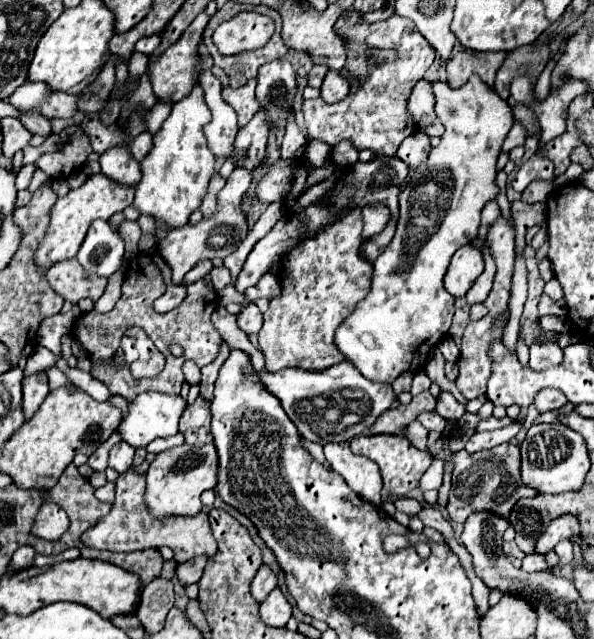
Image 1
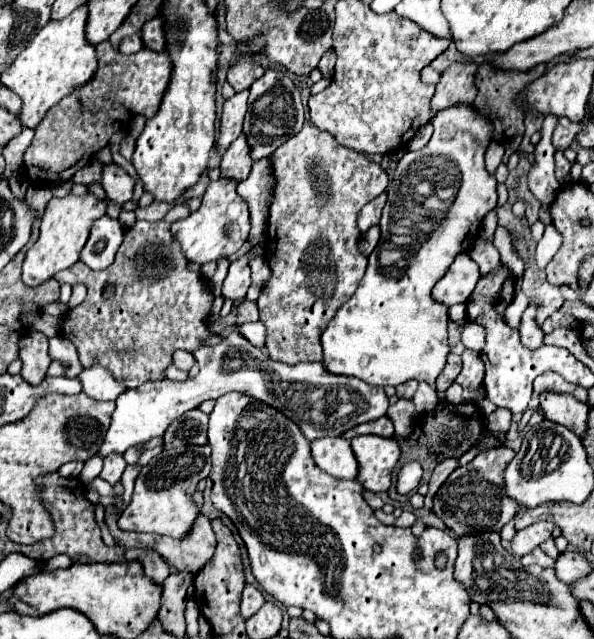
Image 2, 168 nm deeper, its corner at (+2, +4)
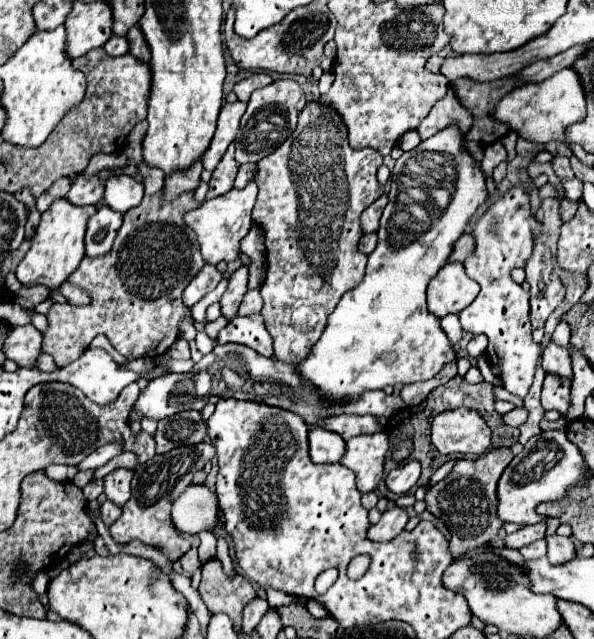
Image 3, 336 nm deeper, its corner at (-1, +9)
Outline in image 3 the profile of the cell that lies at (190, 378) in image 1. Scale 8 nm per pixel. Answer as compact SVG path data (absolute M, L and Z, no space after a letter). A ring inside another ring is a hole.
M179 337L179 341L175 341L175 345L167 351L173 359L189 359L191 355L189 355L189 345L187 345L187 341L183 339L183 337Z

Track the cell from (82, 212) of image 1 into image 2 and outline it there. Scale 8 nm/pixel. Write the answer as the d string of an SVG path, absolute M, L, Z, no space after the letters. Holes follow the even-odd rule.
M86 192L82 196L64 196L64 198L52 198L44 210L42 224L40 224L40 236L38 242L26 252L24 266L22 266L22 280L26 286L38 286L52 278L56 272L70 268L72 262L80 258L80 250L84 248L88 240L90 226L96 218L102 218L106 214L108 200L96 198L92 192Z

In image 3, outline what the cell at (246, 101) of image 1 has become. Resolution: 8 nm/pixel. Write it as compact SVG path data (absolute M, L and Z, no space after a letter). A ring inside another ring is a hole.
M241 101L223 103L221 113L219 113L219 121L217 121L217 131L211 139L211 145L207 147L207 153L203 153L203 159L201 159L201 163L207 171L213 171L217 167L217 163L225 155L227 147L235 139L237 129L239 129L239 121L241 121L241 115L245 113L245 109L247 109L247 105Z

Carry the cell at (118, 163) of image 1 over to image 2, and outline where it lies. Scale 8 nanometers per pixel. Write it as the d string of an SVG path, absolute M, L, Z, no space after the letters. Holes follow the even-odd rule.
M116 162L104 164L104 168L102 168L102 186L104 186L106 196L114 204L122 206L124 202L128 202L132 198L134 184L136 184L134 178L122 166L118 166Z

